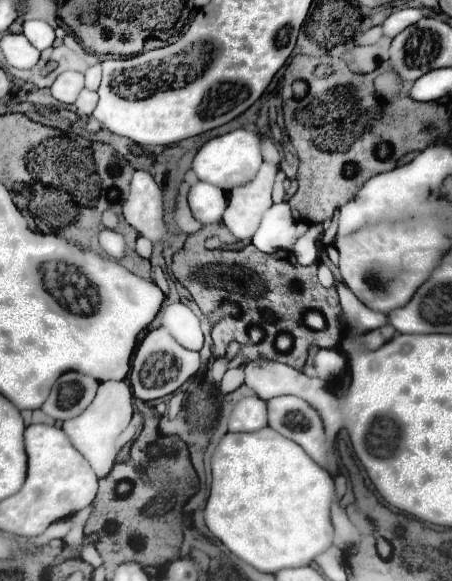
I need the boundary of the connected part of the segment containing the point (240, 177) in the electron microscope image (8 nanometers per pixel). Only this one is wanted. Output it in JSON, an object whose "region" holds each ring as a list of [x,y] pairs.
{"region":[[[235,129],[231,133],[225,133],[221,137],[209,139],[197,153],[197,157],[193,159],[193,171],[197,173],[197,177],[201,181],[213,183],[221,189],[231,191],[233,187],[245,185],[247,181],[251,181],[251,177],[255,177],[255,173],[259,171],[263,163],[263,155],[261,155],[261,135],[247,131],[247,129]]]}

